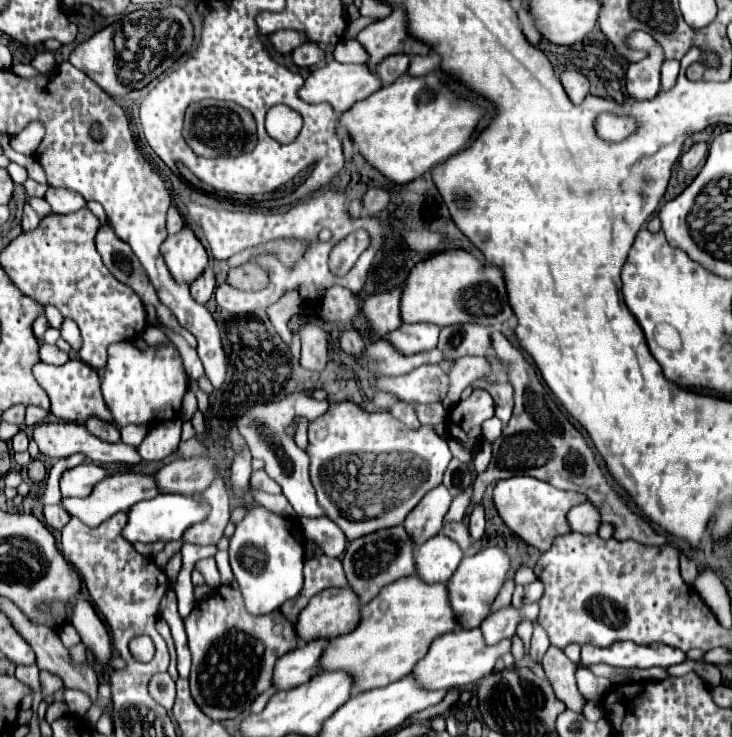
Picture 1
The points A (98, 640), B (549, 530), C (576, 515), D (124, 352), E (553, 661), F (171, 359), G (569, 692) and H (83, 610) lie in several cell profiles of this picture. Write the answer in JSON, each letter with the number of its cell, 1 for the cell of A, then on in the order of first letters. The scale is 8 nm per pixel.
{"A":1,"B":2,"C":3,"D":4,"E":5,"F":4,"G":5,"H":1}

